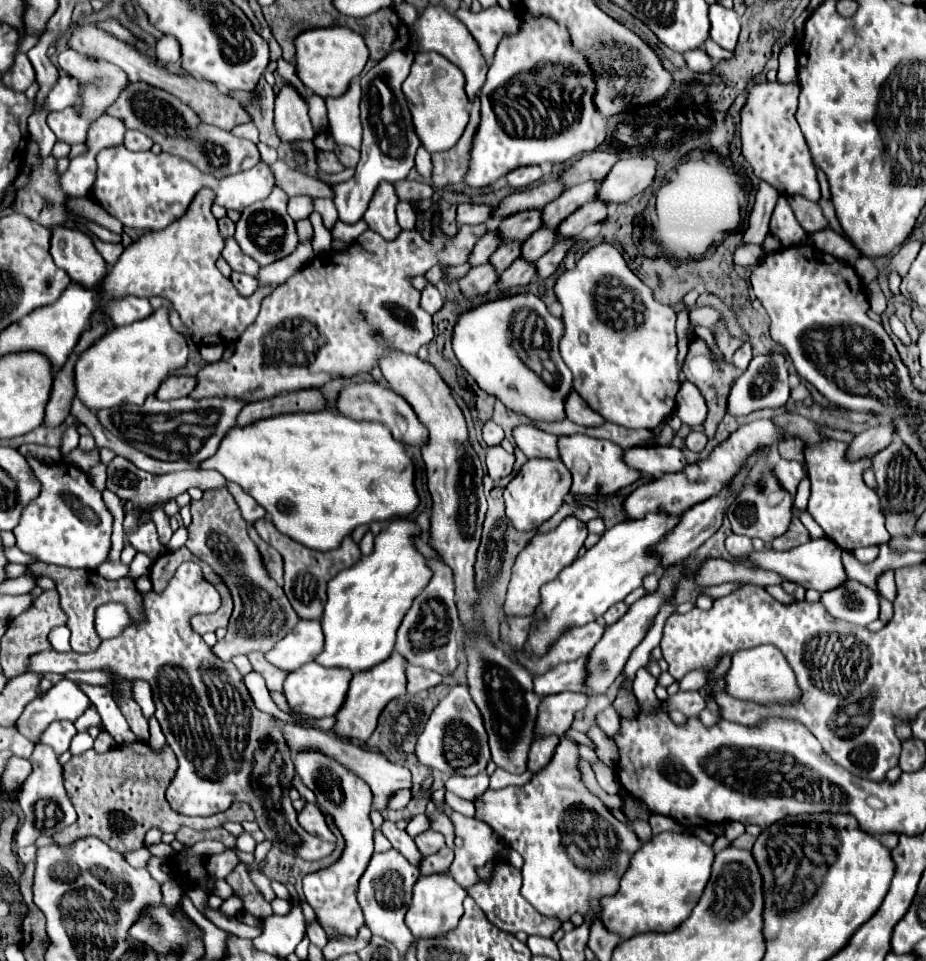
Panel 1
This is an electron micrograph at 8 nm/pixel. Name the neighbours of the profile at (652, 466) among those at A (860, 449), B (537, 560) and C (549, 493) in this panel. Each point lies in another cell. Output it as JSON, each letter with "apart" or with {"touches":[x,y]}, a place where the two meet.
{"A":"apart","B":"apart","C":"apart"}

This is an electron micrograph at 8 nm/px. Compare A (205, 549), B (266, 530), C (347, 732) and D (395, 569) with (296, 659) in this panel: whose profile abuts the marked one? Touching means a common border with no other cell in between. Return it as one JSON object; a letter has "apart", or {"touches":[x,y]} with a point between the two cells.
{"A":{"touches":[284,636]},"B":{"touches":[310,619]},"C":"apart","D":{"touches":[323,640]}}

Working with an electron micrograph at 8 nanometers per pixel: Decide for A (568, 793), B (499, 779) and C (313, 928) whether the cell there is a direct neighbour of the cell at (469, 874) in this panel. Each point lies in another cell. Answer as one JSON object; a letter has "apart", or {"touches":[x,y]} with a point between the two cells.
{"A":{"touches":[492,828]},"B":"apart","C":"apart"}

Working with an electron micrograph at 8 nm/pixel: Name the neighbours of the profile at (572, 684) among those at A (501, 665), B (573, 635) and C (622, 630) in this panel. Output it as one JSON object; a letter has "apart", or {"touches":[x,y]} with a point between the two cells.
{"A":{"touches":[533,688]},"B":{"touches":[559,663]},"C":{"touches":[585,674]}}

